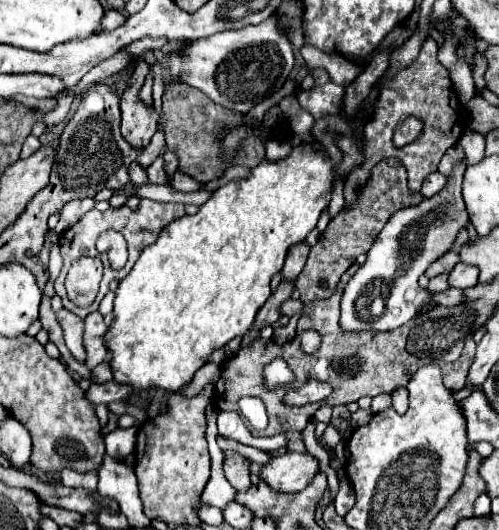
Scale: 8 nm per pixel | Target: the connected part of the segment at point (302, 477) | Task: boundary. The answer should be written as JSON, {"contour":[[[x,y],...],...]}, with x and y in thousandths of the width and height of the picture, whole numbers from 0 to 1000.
{"contour":[[[573,853],[529,875],[525,906],[537,909],[549,925],[561,928],[601,928],[641,891],[641,872],[625,857],[609,853]]]}

